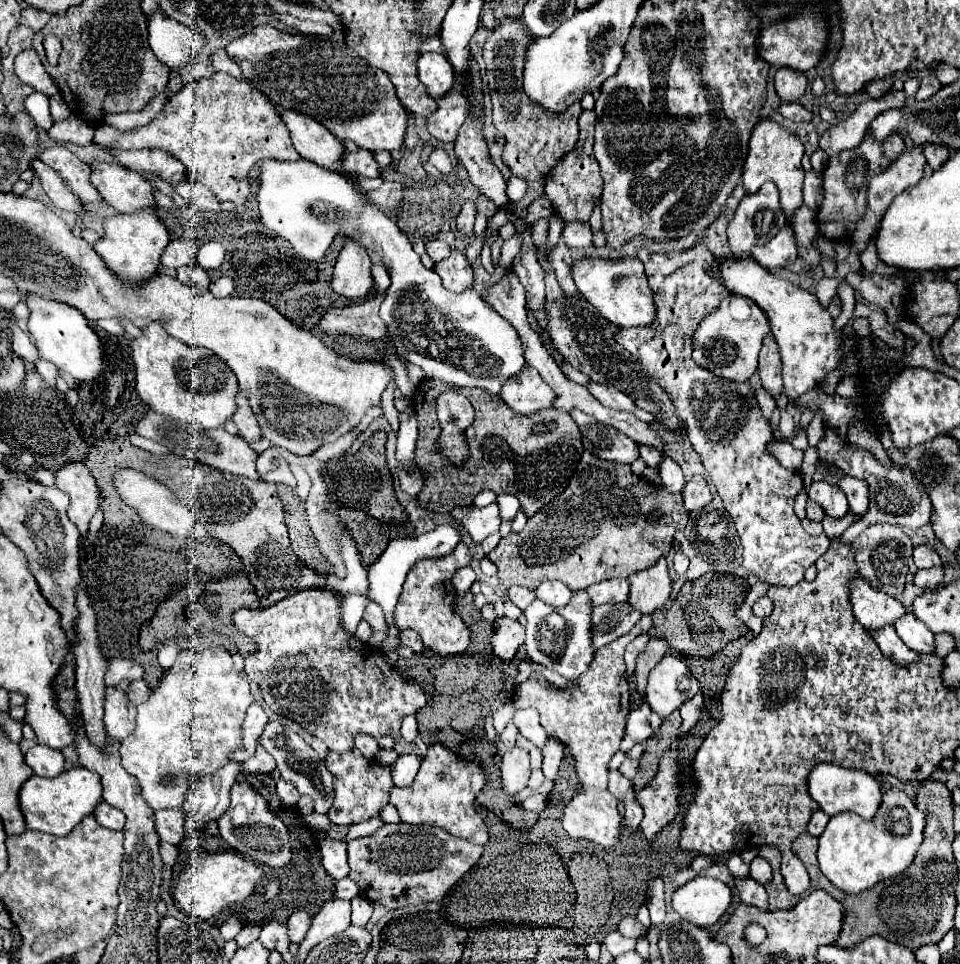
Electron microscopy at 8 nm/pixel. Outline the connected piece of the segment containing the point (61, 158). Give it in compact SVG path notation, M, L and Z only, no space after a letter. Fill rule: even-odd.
M50 147L44 149L40 159L50 165L66 183L66 187L76 193L82 201L82 205L88 203L100 203L100 195L90 183L90 165L80 161L74 153L70 153L66 147Z

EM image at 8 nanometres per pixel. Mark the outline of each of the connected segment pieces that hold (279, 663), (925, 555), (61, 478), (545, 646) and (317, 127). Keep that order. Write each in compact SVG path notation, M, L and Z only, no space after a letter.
M309 589L282 599L266 609L238 609L232 615L232 621L238 631L252 637L258 645L258 651L246 659L244 671L238 673L248 681L254 703L262 707L268 718L288 717L296 721L300 729L291 730L295 730L310 746L316 737L322 739L330 751L350 751L354 747L356 735L360 733L368 733L376 739L382 735L392 735L398 741L402 739L402 719L426 705L426 695L420 685L412 685L402 679L402 675L398 675L398 671L380 651L356 641L342 629L340 595L333 590Z
M920 545L920 547L914 549L914 563L916 563L918 569L930 569L930 567L942 565L938 553L928 545Z
M70 461L56 473L56 485L70 495L68 517L80 529L80 533L84 535L88 531L88 521L92 519L92 515L98 509L98 487L96 487L94 477L90 475L90 469L84 465L84 461Z
M576 591L572 595L572 601L566 607L550 607L544 601L536 599L526 609L524 615L528 619L526 623L526 641L524 649L526 655L556 673L560 673L566 679L578 679L590 665L594 657L594 645L592 645L592 605L586 597L586 591Z
M280 109L280 113L282 113L284 123L290 129L292 143L294 143L296 151L300 153L300 157L316 161L316 165L320 165L324 169L350 177L350 181L354 181L356 189L362 189L356 175L342 169L342 157L346 153L346 147L338 137L334 137L324 125L320 125L316 119L312 119L308 115L288 111L288 109Z

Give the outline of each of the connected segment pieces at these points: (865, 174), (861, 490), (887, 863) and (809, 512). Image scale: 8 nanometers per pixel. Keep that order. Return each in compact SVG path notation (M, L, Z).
M894 133L894 137L890 137L890 141L882 141L882 143L874 141L874 137L864 137L864 141L858 147L846 149L828 159L828 167L824 169L824 175L822 175L824 177L824 199L822 199L822 205L816 215L818 227L824 233L824 237L828 237L832 241L850 239L848 231L864 213L866 189L868 189L870 179L880 175L882 171L886 171L902 151L904 151L904 141L902 141L902 137L898 137L898 133Z
M842 475L842 477L838 477L838 487L846 493L850 511L858 513L858 515L864 515L866 509L868 509L868 487L866 487L866 481L850 477L850 475Z
M888 789L880 811L870 821L860 819L856 813L834 815L820 835L818 863L822 873L846 893L860 893L882 879L902 873L922 843L924 819L926 815L916 809L916 803L902 789Z
M808 499L808 503L806 503L806 517L810 521L822 521L824 519L824 509L818 503L814 503L814 501Z

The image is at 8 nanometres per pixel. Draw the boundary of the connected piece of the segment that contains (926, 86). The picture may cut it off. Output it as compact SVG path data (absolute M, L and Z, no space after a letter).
M926 75L926 77L922 77L920 89L918 89L918 93L916 93L916 101L926 101L926 99L930 99L940 87L942 87L942 83L938 81L936 75Z

